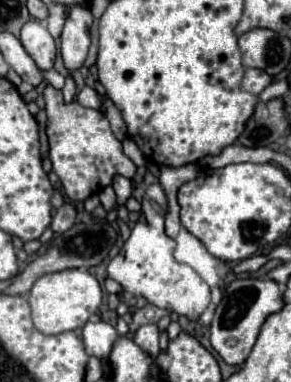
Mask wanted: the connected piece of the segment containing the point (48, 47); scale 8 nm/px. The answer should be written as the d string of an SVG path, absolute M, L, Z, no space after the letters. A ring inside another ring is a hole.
M28 21L22 27L22 45L30 53L30 57L36 61L40 69L52 69L54 57L56 57L56 43L52 35L48 33L46 25L40 21Z

